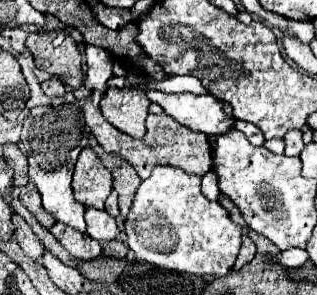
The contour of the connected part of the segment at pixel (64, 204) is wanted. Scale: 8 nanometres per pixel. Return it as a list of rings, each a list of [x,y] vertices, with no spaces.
[[[63,166],[59,170],[49,170],[49,214],[59,214],[59,222],[87,232],[85,226],[85,208],[73,198],[71,190],[71,168]]]

